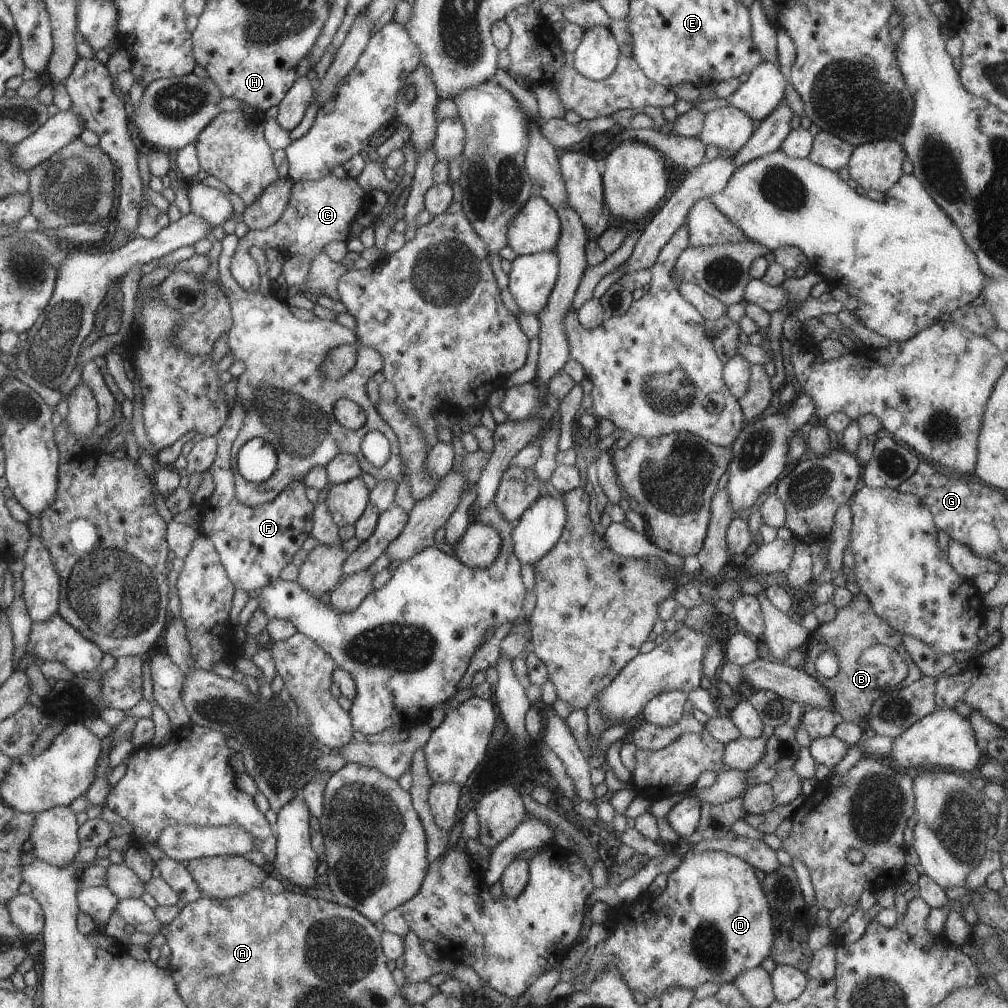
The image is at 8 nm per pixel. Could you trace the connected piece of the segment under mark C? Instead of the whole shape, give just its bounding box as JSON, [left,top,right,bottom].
[237,174,367,260]

